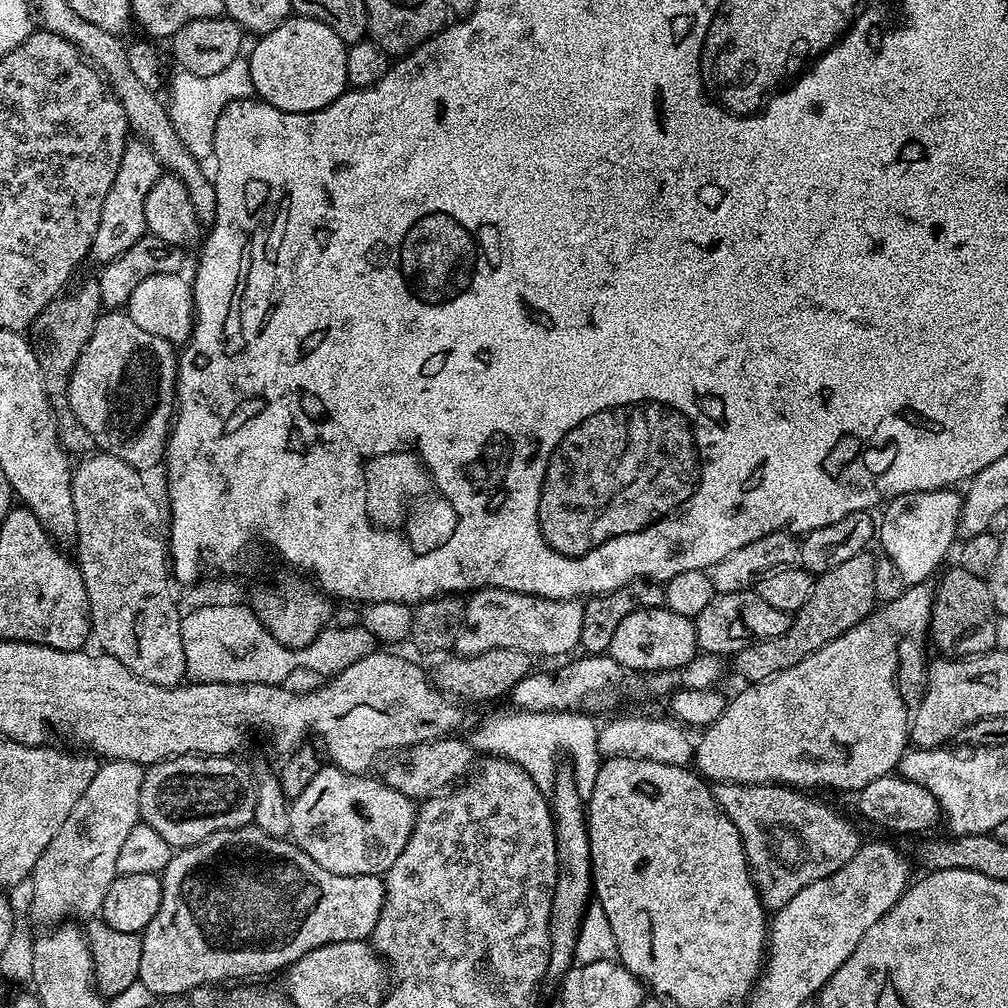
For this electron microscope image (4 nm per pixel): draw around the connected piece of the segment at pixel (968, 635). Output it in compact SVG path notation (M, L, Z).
M953 566L940 580L940 588L935 589L932 605L932 622L930 625L930 640L941 648L941 653L952 658L975 658L996 648L996 617L998 613L994 606L994 598L990 598L990 590L985 577L970 574L966 569Z

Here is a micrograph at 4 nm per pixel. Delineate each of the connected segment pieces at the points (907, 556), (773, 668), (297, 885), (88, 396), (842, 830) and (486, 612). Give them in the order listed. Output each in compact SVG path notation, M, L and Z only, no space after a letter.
M952 488L907 492L905 496L897 496L894 504L900 509L885 524L879 525L878 544L880 540L884 547L883 555L894 562L905 585L925 583L928 575L947 558L952 543L958 540L960 511L964 509L963 495Z
M865 550L854 554L854 558L842 562L842 566L834 566L834 570L826 570L816 576L814 594L810 594L810 602L795 613L790 630L778 638L763 640L757 644L746 646L734 657L736 672L748 684L757 684L782 670L790 670L790 666L798 666L802 658L822 650L826 642L846 634L858 622L862 622L877 607L876 598L876 561L875 555Z
M257 826L233 828L227 832L215 832L210 838L196 844L193 848L181 848L172 857L172 861L164 867L162 879L162 902L158 906L158 914L146 926L140 936L142 942L142 966L138 983L146 986L153 997L180 996L191 994L197 990L207 989L207 984L220 984L223 980L240 980L243 976L264 976L267 972L287 970L297 964L303 956L334 942L350 942L351 940L367 941L372 935L374 926L382 914L384 905L384 882L378 876L339 876L330 874L330 870L322 870L314 858L307 856L303 850L287 839L276 839L268 836Z
M108 310L101 315L94 326L94 334L90 334L90 342L86 346L72 371L70 386L68 387L68 407L78 418L78 422L86 431L96 440L101 449L107 450L111 455L117 456L122 462L126 462L131 468L147 470L152 468L156 463L163 461L166 456L168 447L168 437L172 431L174 417L178 407L178 352L177 349L166 338L158 338L158 334L150 334L147 330L142 330L129 318L127 311Z
M717 783L714 795L721 810L740 832L752 881L756 883L756 891L760 893L760 901L765 909L775 910L786 906L786 902L790 902L790 898L794 898L798 890L806 890L806 886L834 874L834 870L842 870L842 866L846 866L846 862L850 862L850 858L854 858L854 854L860 849L862 837L834 809L811 800L808 797L811 795L801 791L769 784Z
M482 588L467 597L464 628L454 648L461 656L477 656L486 650L513 648L539 656L564 656L577 651L582 634L584 604L579 599L547 600L511 592L505 588Z

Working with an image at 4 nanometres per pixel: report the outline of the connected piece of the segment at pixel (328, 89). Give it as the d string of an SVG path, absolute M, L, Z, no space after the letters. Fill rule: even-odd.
M291 15L274 30L255 41L252 56L247 57L255 95L283 112L317 112L334 102L349 87L346 74L348 50L342 38L330 26L309 16Z

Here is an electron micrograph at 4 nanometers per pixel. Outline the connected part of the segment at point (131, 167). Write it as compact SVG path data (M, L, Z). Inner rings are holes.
M129 139L122 154L122 162L118 166L118 174L114 174L114 182L110 186L110 194L102 202L102 218L98 218L98 234L94 234L94 242L90 253L91 259L100 260L101 265L109 264L118 254L126 254L138 238L148 232L146 226L146 196L158 183L162 169L158 158L150 150L145 140Z

